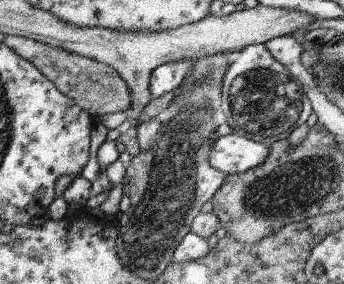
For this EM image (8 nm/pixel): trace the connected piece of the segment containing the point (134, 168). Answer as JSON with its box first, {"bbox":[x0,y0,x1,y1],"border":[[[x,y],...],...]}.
{"bbox":[122,151,154,208],"border":[[[141,151],[138,155],[133,156],[130,165],[127,167],[122,189],[124,189],[124,193],[134,208],[140,203],[142,195],[146,193],[152,163],[154,163],[154,152]]]}

